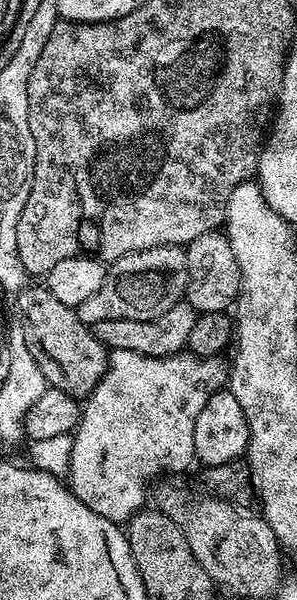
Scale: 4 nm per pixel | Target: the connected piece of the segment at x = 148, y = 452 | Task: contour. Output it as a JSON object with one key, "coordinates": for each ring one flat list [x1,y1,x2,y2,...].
{"coordinates":[[131,349,109,351,105,376,84,400,81,420,72,432,67,486,73,495,79,497,87,509,99,513,99,517,118,525,128,524,129,518,146,506,145,482,157,470,185,471,195,463,195,421,209,398,226,386,227,363,223,360,221,357,203,359,192,353,156,359,131,353]]}

